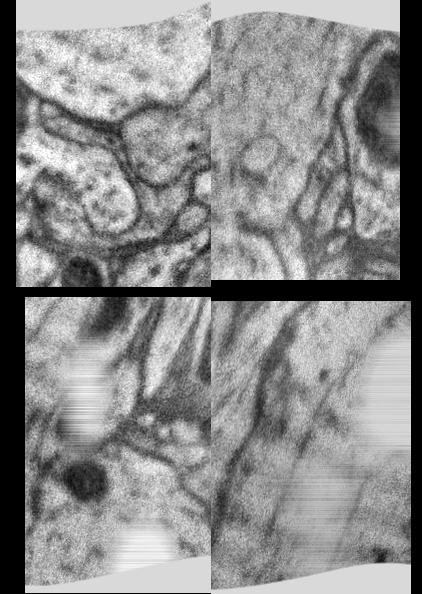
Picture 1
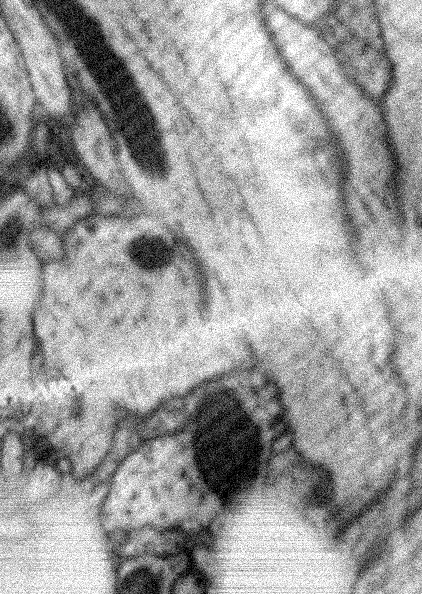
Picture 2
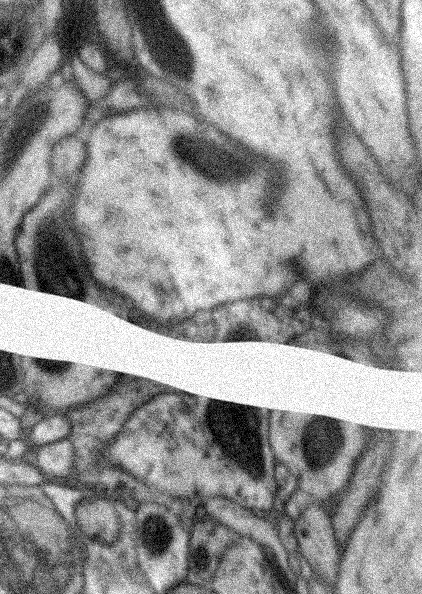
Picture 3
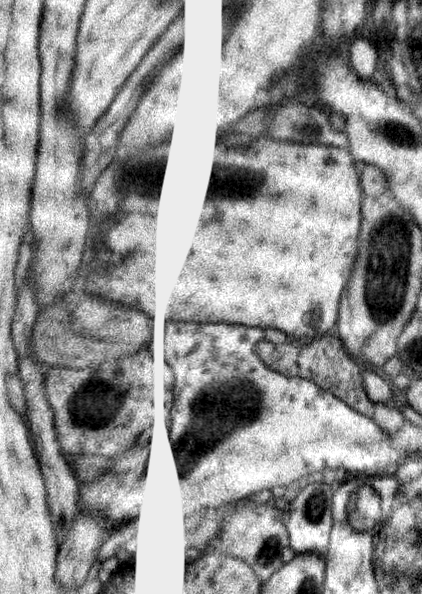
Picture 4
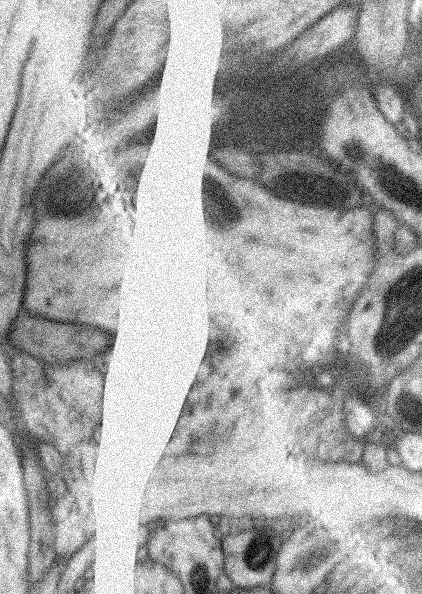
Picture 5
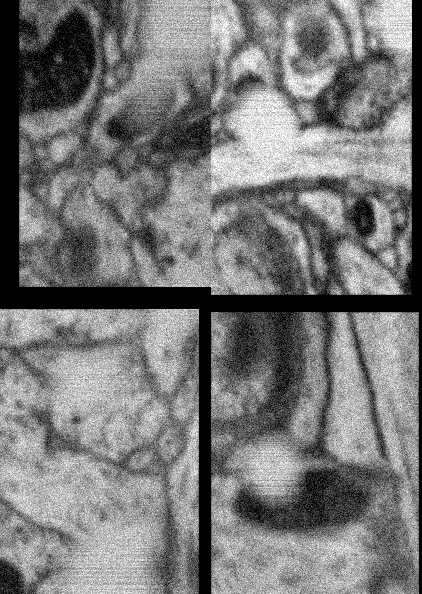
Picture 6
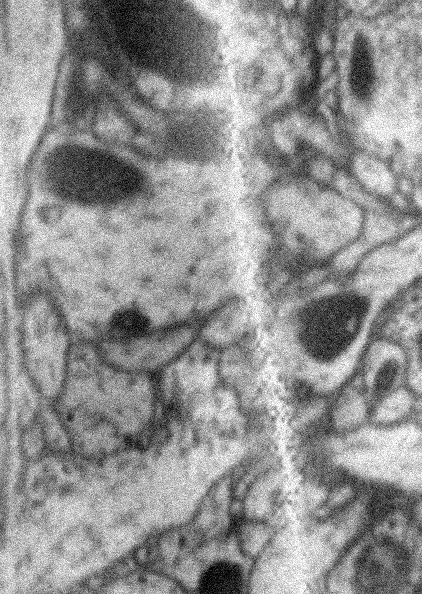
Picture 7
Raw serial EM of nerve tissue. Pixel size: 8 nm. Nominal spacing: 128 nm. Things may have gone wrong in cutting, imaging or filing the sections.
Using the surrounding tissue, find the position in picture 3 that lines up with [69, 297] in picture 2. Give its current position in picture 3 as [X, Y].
[68, 204]

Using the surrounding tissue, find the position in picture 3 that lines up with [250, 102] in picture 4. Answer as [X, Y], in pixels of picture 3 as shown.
[208, 76]

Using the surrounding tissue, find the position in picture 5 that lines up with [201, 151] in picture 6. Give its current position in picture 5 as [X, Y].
[283, 201]

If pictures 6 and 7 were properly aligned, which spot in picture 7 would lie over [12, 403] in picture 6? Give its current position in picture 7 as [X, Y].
[196, 392]

